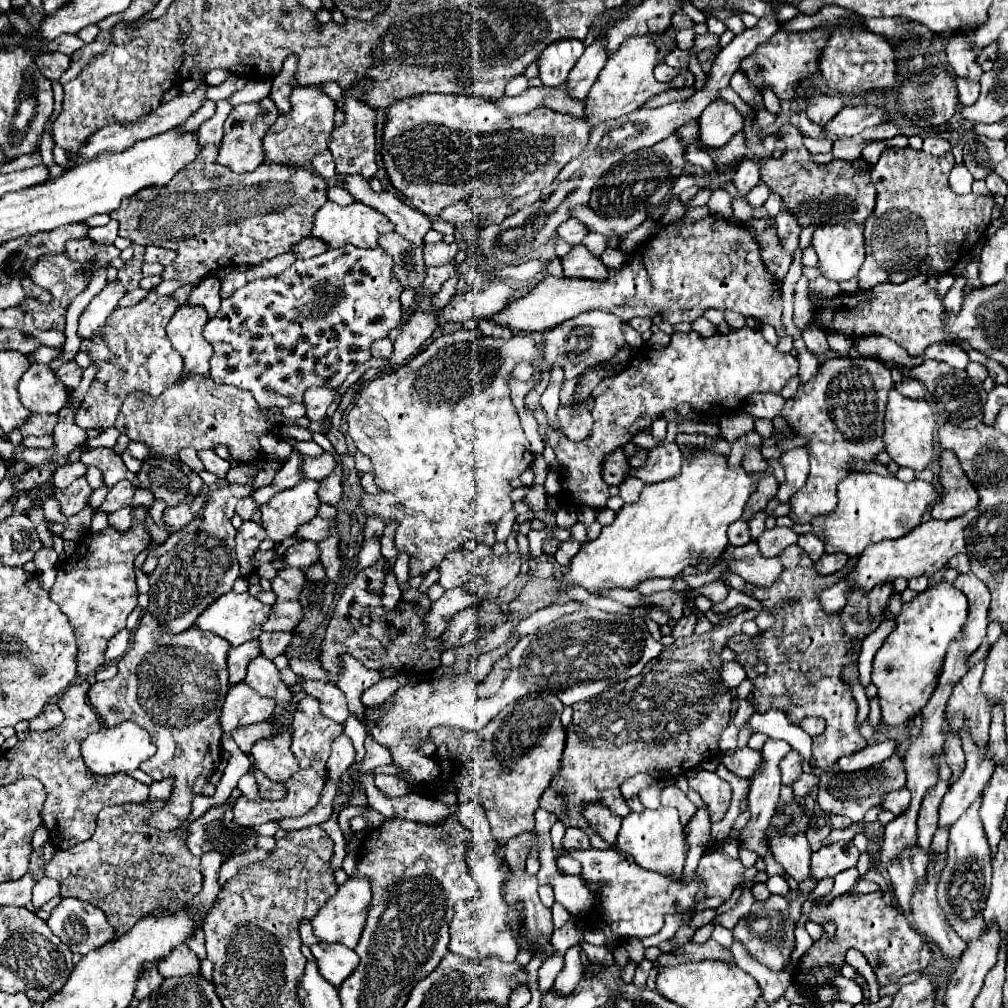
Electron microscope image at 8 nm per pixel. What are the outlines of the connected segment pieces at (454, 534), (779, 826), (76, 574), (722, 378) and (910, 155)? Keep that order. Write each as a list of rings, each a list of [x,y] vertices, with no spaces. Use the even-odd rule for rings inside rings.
[[[458,330],[452,334],[444,334],[440,338],[436,338],[426,350],[422,350],[416,358],[412,358],[410,362],[404,364],[404,368],[398,368],[390,374],[384,374],[376,380],[372,380],[370,384],[366,384],[360,390],[360,400],[356,400],[348,412],[348,434],[352,436],[354,444],[358,446],[358,450],[362,454],[366,454],[374,466],[374,482],[378,486],[378,494],[368,494],[364,492],[358,500],[358,512],[364,514],[366,518],[380,518],[384,524],[388,522],[396,522],[396,534],[394,534],[394,546],[400,552],[406,552],[410,558],[410,578],[414,576],[426,576],[432,568],[438,568],[438,564],[442,562],[442,558],[452,552],[452,550],[460,550],[464,540],[476,540],[482,544],[494,544],[494,530],[496,524],[500,522],[500,518],[512,510],[512,500],[510,500],[510,480],[514,476],[520,476],[534,460],[532,452],[530,452],[530,442],[524,436],[524,430],[520,426],[520,418],[516,412],[516,406],[512,404],[510,398],[510,390],[508,390],[508,378],[512,378],[512,368],[520,362],[534,362],[540,358],[540,348],[534,340],[534,336],[518,336],[514,334],[514,338],[510,340],[502,340],[502,338],[490,338],[490,336],[482,336],[482,338],[470,338],[466,330]]]
[[[776,814],[772,818],[772,836],[770,836],[770,848],[776,858],[776,862],[782,864],[782,868],[796,880],[804,882],[808,880],[808,860],[810,860],[810,844],[806,840],[806,834],[784,834],[784,828],[792,822],[786,814]]]
[[[136,508],[132,512],[134,526],[128,532],[118,532],[108,526],[102,532],[92,534],[94,538],[94,552],[86,550],[84,562],[84,544],[78,544],[72,560],[74,568],[60,568],[56,576],[56,584],[50,590],[52,600],[60,606],[60,610],[68,616],[68,622],[74,628],[76,644],[78,644],[78,658],[76,670],[78,674],[92,674],[104,664],[104,652],[108,640],[126,628],[128,614],[136,608],[136,574],[134,574],[134,558],[150,546],[150,536],[144,528],[146,508]]]
[[[730,328],[728,334],[712,334],[708,338],[692,332],[674,332],[666,348],[642,348],[630,360],[624,372],[604,378],[592,392],[594,396],[594,428],[582,444],[570,442],[564,434],[550,430],[548,442],[564,470],[564,496],[580,506],[604,508],[608,484],[602,480],[602,458],[616,448],[626,446],[634,434],[650,428],[650,424],[666,410],[682,402],[694,406],[696,412],[720,414],[738,410],[752,392],[780,392],[782,386],[798,374],[798,360],[780,354],[770,346],[760,330]]]
[[[886,148],[872,168],[872,182],[876,186],[876,208],[872,216],[864,222],[864,240],[866,240],[866,260],[858,274],[858,288],[872,290],[882,282],[902,284],[912,276],[940,276],[958,264],[966,254],[972,252],[974,244],[980,240],[982,232],[990,226],[994,198],[986,196],[958,196],[948,186],[948,174],[954,168],[954,156],[950,152],[942,156],[924,154],[912,148]]]

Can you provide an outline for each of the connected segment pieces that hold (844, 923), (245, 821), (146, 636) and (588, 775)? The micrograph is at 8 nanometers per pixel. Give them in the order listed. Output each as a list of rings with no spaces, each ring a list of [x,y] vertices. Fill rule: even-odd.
[[[880,892],[842,894],[828,902],[814,898],[808,920],[816,922],[820,926],[824,926],[826,922],[834,922],[836,936],[828,938],[826,932],[822,932],[820,940],[816,940],[812,944],[812,948],[806,954],[802,954],[798,972],[794,974],[794,984],[800,990],[814,990],[816,986],[818,988],[832,986],[836,976],[840,976],[840,970],[844,966],[844,956],[850,948],[860,950],[866,956],[880,986],[898,982],[902,976],[906,976],[910,972],[922,972],[932,960],[930,944],[910,926],[910,922],[906,920],[906,916],[900,910],[884,904]]]
[[[304,696],[294,710],[294,736],[292,736],[292,752],[298,758],[300,770],[284,782],[286,796],[270,804],[248,804],[248,798],[240,796],[234,806],[232,822],[236,826],[254,826],[254,824],[270,822],[270,820],[280,820],[286,816],[304,816],[310,808],[314,808],[324,788],[324,768],[330,756],[330,744],[342,734],[342,730],[344,730],[342,724],[336,724],[334,720],[322,716],[322,710],[316,698]]]
[[[144,612],[132,646],[116,662],[118,674],[108,682],[96,682],[88,690],[90,706],[104,726],[132,720],[150,734],[158,750],[150,760],[142,762],[140,770],[154,780],[174,778],[170,800],[148,818],[148,826],[164,832],[178,828],[192,812],[192,788],[196,778],[212,776],[220,764],[222,730],[218,718],[220,704],[230,688],[226,670],[228,648],[230,644],[224,644],[220,636],[202,632],[198,626],[174,634],[152,614]],[[112,706],[120,712],[110,712]]]
[[[756,610],[740,612],[734,618],[724,620],[722,624],[714,626],[712,632],[706,632],[702,636],[690,636],[674,640],[658,660],[672,660],[672,662],[694,662],[696,666],[704,668],[698,670],[688,664],[670,664],[670,668],[662,670],[660,662],[650,662],[640,676],[634,676],[632,680],[624,680],[620,684],[614,684],[612,688],[606,688],[592,700],[584,700],[574,704],[574,716],[570,726],[566,728],[566,748],[564,748],[564,762],[558,776],[552,780],[550,788],[542,794],[540,806],[548,812],[552,812],[560,822],[566,826],[576,828],[588,828],[586,820],[580,816],[580,804],[600,800],[604,806],[608,806],[614,814],[621,818],[631,813],[626,799],[620,792],[620,784],[634,776],[634,774],[652,774],[656,778],[664,776],[680,776],[682,772],[688,772],[696,768],[700,762],[716,758],[718,756],[718,742],[722,730],[730,722],[730,704],[732,694],[720,680],[720,652],[726,648],[726,640],[736,634],[742,628],[742,622],[756,618]]]

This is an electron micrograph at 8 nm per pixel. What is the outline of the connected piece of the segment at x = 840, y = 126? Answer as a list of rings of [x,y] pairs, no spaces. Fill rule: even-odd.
[[[854,106],[854,108],[842,108],[826,126],[826,134],[830,140],[838,138],[852,138],[860,134],[864,128],[878,126],[888,120],[888,114],[872,108],[872,106]]]

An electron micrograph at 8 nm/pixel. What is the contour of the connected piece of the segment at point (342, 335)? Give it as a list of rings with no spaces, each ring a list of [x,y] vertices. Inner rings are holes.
[[[376,246],[376,248],[336,248],[336,250],[326,250],[324,254],[318,254],[310,260],[296,260],[282,274],[248,282],[246,286],[236,290],[234,296],[222,300],[220,310],[216,312],[216,316],[212,320],[208,320],[208,324],[204,328],[204,338],[214,348],[212,358],[210,358],[210,378],[214,380],[214,384],[232,384],[232,386],[250,390],[252,396],[256,398],[260,410],[274,410],[274,408],[282,410],[294,402],[302,402],[304,388],[310,388],[310,386],[318,386],[318,388],[326,386],[326,388],[336,390],[356,366],[370,360],[370,344],[378,338],[388,336],[388,332],[398,326],[400,314],[402,314],[400,292],[402,292],[402,286],[392,272],[392,258],[380,246]]]

